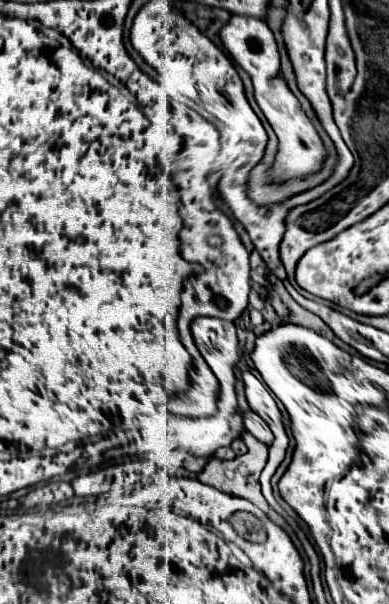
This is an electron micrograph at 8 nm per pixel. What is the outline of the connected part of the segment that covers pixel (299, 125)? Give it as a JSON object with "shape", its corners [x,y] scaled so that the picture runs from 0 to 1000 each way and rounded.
{"shape":[[[707,124],[702,137],[676,137],[671,144],[656,144],[656,164],[661,164],[661,174],[671,177],[676,190],[686,194],[692,207],[702,210],[702,217],[717,227],[717,253],[712,253],[712,267],[697,283],[697,296],[707,303],[722,303],[748,293],[779,293],[789,286],[825,280],[825,270],[835,263],[835,243],[830,243],[815,217],[805,214],[799,200],[779,187],[769,167],[743,151],[738,137],[717,124]]]}

